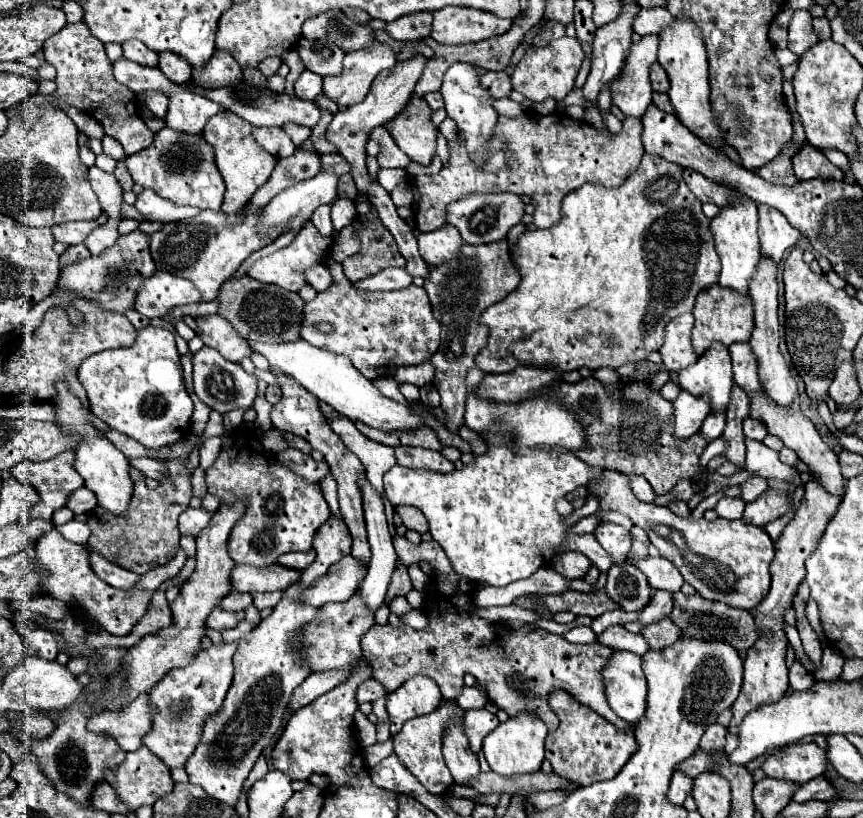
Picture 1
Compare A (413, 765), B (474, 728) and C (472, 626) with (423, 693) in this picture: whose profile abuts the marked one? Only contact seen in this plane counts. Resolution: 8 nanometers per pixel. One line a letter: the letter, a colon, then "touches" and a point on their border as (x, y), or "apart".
A: touches (417, 716)
B: apart
C: touches (424, 676)

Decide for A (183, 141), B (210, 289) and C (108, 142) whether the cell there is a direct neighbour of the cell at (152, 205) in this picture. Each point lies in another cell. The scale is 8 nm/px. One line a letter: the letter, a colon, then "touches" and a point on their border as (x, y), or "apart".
A: touches (169, 200)
B: touches (182, 219)
C: apart

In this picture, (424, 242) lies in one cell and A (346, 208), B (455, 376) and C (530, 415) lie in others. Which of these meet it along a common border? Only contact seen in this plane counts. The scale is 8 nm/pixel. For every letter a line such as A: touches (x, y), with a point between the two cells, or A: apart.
A: apart
B: touches (450, 261)
C: apart

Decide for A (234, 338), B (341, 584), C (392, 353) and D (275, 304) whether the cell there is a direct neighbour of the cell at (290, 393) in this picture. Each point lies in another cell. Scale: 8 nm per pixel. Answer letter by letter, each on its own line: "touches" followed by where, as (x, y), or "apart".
A: apart
B: touches (359, 558)
C: apart
D: apart

